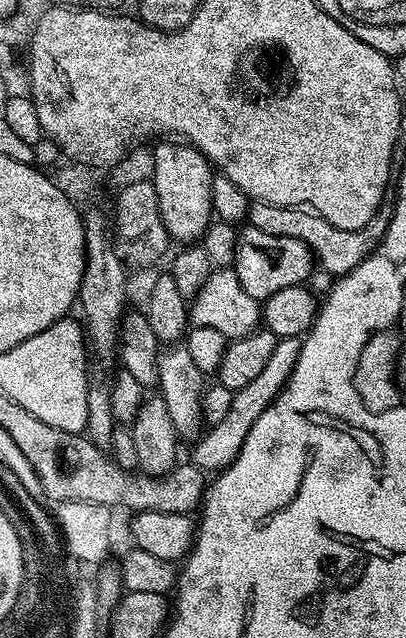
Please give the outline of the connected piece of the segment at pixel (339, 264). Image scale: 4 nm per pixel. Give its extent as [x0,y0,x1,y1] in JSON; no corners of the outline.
[249,201,389,278]

